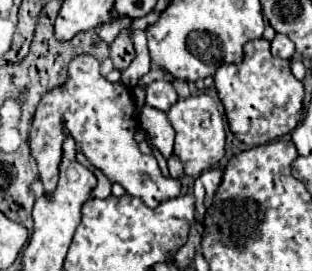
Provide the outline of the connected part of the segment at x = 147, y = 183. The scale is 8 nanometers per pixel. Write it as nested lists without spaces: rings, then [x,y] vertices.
[[[77,56],[69,64],[67,82],[59,88],[53,88],[41,98],[29,132],[31,156],[37,162],[45,192],[53,192],[57,186],[63,128],[67,128],[75,138],[77,148],[91,160],[91,164],[101,168],[111,182],[119,182],[127,190],[127,194],[141,198],[149,208],[155,208],[161,202],[179,196],[181,182],[177,178],[165,178],[155,156],[143,154],[139,150],[137,142],[133,140],[137,126],[139,122],[131,90],[121,82],[107,82],[105,76],[101,76],[99,62],[93,56]]]

